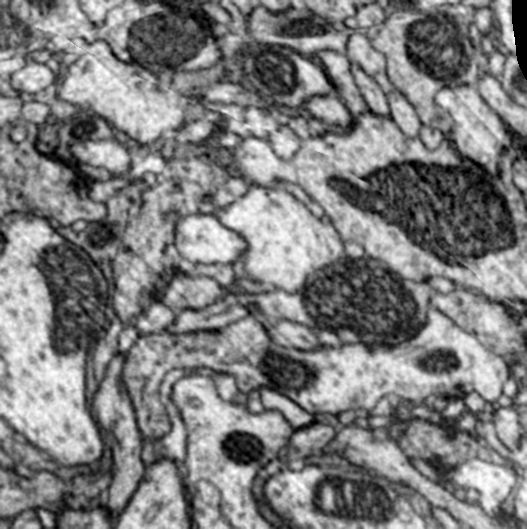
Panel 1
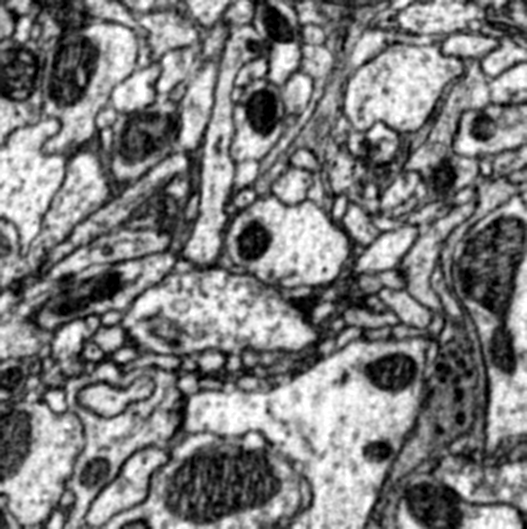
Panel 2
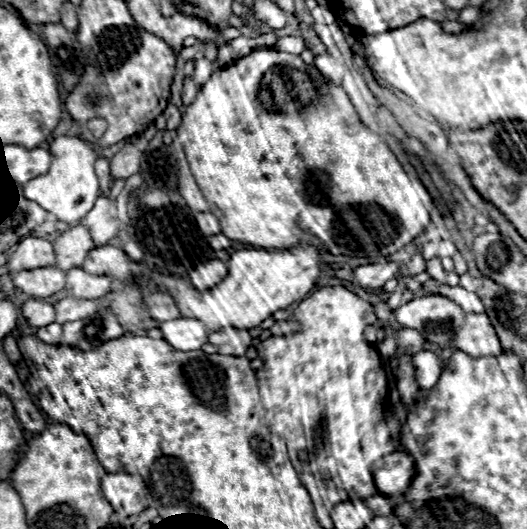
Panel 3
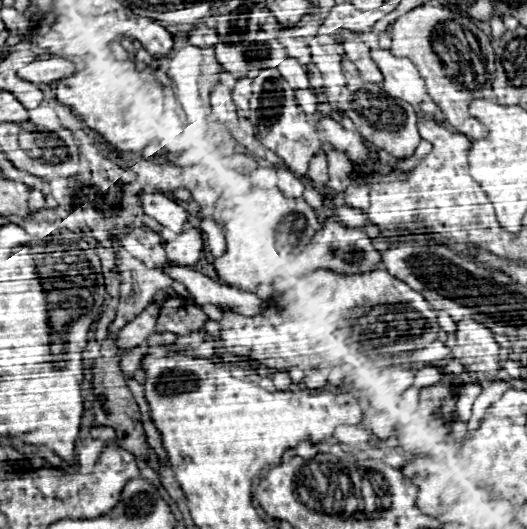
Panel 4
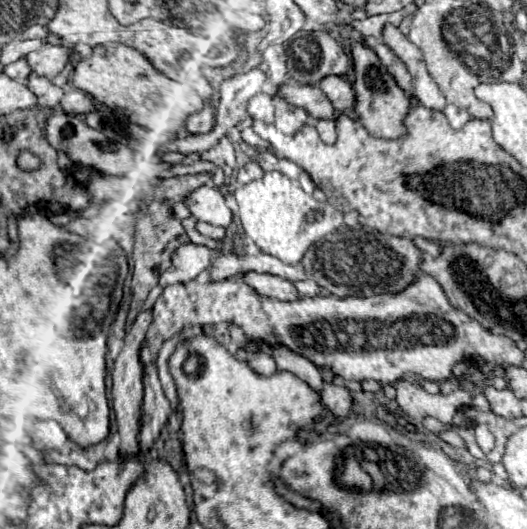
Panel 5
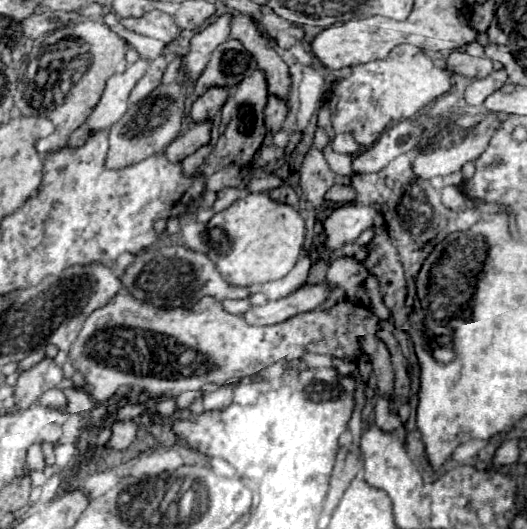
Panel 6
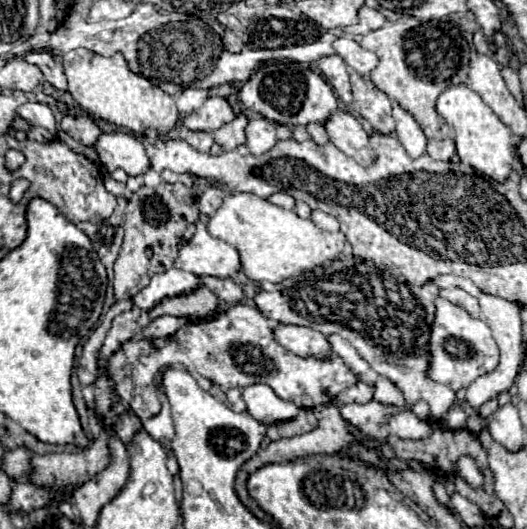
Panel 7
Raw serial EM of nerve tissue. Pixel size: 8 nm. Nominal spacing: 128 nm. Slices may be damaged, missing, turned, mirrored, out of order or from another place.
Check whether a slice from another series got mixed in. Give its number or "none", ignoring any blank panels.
3

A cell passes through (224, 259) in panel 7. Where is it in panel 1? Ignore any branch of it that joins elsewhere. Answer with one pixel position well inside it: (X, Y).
(201, 239)

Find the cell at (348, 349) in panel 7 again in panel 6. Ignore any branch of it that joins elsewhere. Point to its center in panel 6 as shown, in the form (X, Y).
(240, 307)

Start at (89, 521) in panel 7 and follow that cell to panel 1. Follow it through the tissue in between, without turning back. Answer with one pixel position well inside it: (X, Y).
(114, 410)

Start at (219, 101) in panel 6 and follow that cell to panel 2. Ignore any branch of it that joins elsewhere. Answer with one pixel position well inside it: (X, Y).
(248, 72)

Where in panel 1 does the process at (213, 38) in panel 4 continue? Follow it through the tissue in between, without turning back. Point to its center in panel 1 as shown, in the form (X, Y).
(217, 14)

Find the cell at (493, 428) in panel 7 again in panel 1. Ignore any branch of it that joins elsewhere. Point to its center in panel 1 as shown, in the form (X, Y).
(506, 424)

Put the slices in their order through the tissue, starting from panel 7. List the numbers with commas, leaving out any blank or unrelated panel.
7, 1, 5, 6, 4, 2

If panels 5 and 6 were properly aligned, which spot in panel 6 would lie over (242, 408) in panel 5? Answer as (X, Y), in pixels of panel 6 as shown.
(273, 436)

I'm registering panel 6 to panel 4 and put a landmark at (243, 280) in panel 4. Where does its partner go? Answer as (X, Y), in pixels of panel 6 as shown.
(284, 284)

